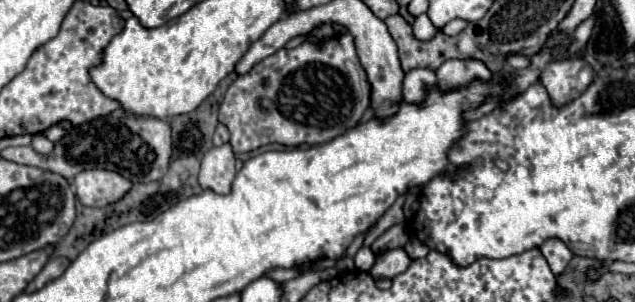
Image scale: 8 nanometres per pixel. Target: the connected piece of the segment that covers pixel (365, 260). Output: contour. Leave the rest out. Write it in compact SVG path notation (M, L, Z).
M361 248L355 256L355 266L357 270L363 270L363 272L369 272L371 266L375 262L375 254L371 252L371 248Z

